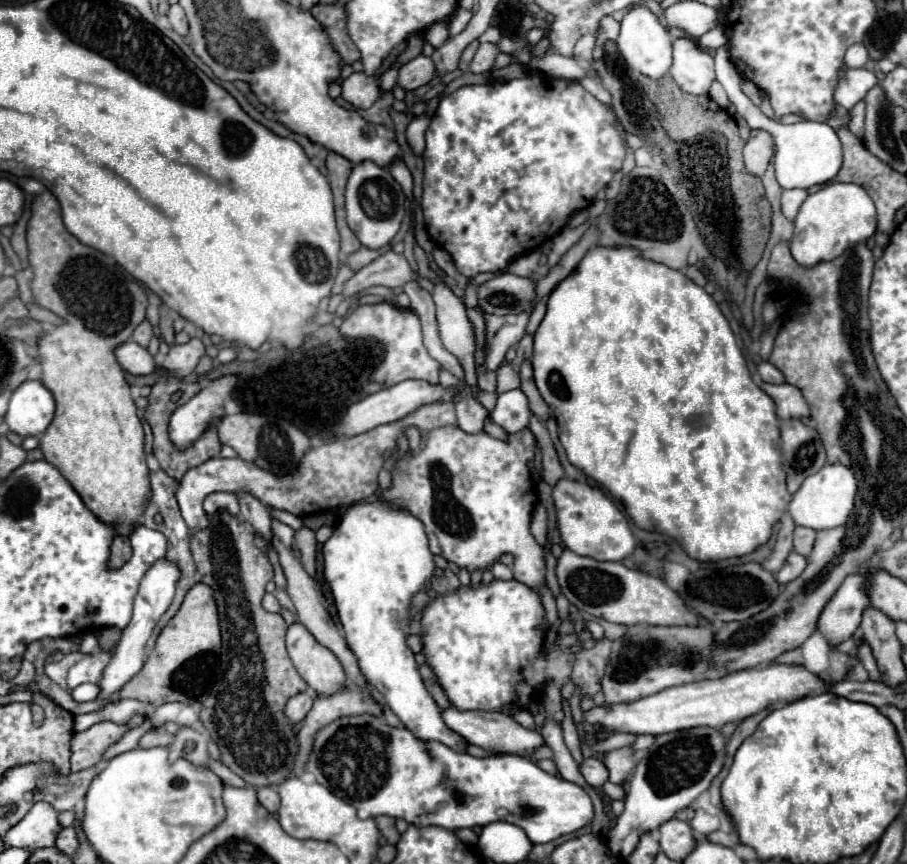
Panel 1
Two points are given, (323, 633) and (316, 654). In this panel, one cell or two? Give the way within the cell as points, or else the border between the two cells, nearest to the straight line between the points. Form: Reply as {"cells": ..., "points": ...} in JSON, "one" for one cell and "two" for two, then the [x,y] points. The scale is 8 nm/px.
{"cells":"two","points":[[296,621],[303,624],[321,646],[325,646],[325,648],[328,648],[337,656],[344,668],[348,683]]}

